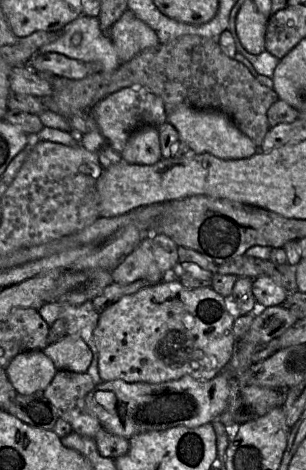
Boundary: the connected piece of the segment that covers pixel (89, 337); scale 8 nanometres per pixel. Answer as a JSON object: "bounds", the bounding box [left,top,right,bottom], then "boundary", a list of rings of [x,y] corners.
{"bounds":[38,301,104,385],"boundary":[[[62,301],[51,302],[40,307],[38,313],[50,327],[57,319],[64,319],[67,334],[77,335],[85,341],[92,352],[87,374],[96,385],[103,383],[104,380],[98,371],[98,350],[94,341],[94,329],[98,323],[99,312],[95,310],[92,301],[86,301],[81,305],[71,305]]]}

